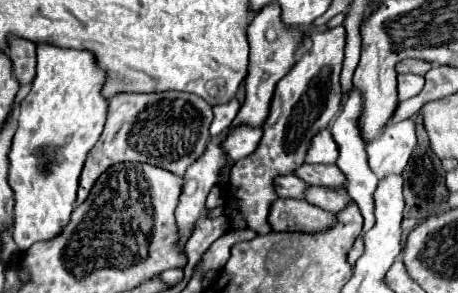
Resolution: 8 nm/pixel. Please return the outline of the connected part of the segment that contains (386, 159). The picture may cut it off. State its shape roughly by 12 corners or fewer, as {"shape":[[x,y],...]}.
{"shape":[[411,118],[389,124],[367,144],[379,180],[401,174],[415,142]]}

